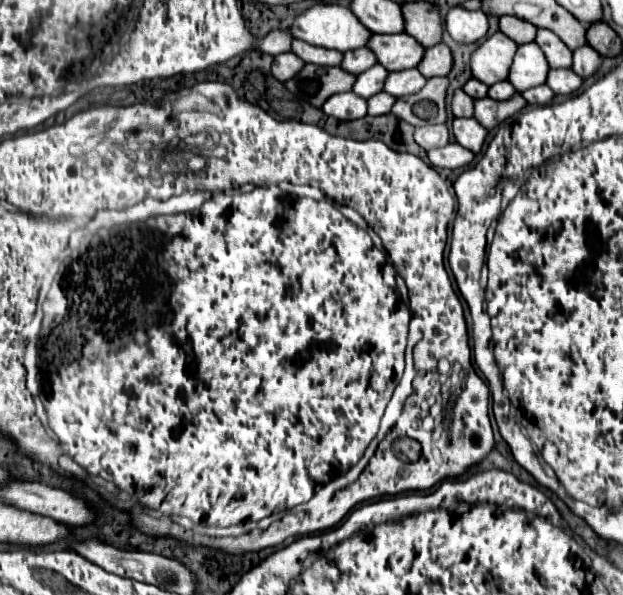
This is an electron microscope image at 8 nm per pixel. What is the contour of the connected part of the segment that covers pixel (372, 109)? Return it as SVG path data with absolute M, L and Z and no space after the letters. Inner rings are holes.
M378 92L374 96L370 96L366 102L368 102L368 114L370 116L382 116L386 112L390 112L392 104L394 104L394 96L386 94L386 92Z

